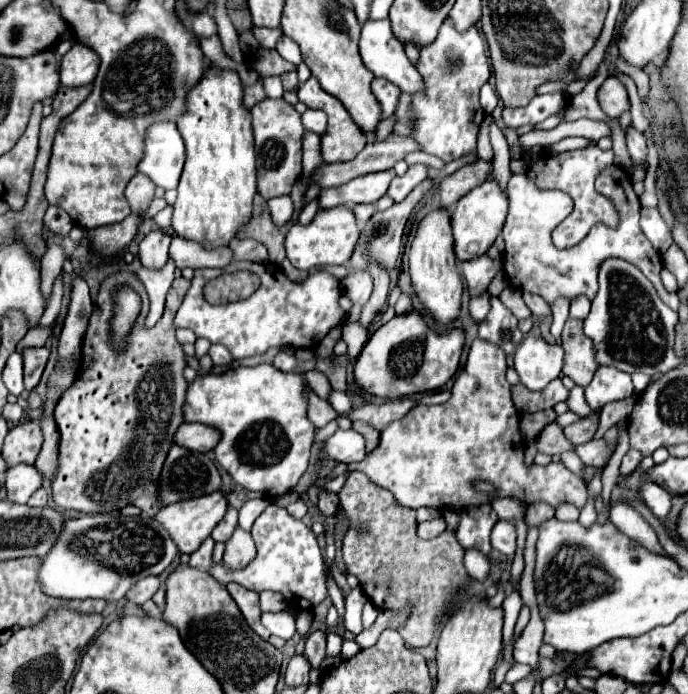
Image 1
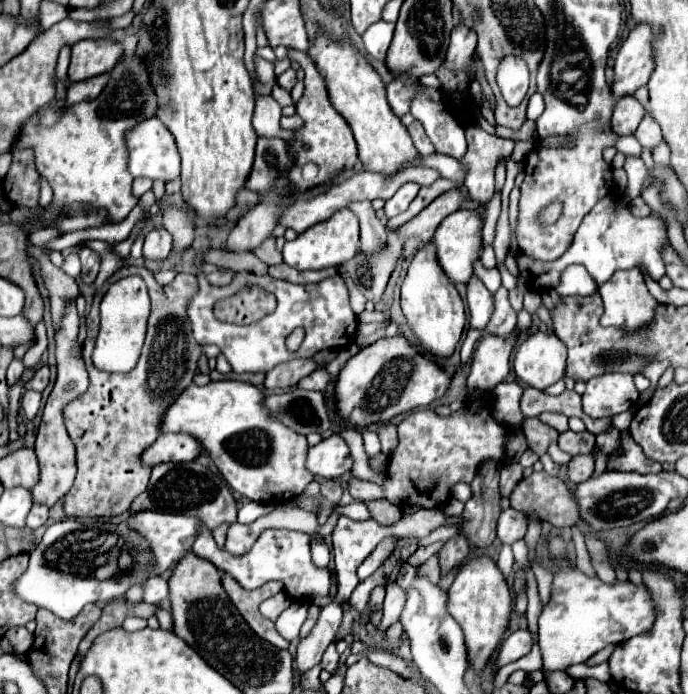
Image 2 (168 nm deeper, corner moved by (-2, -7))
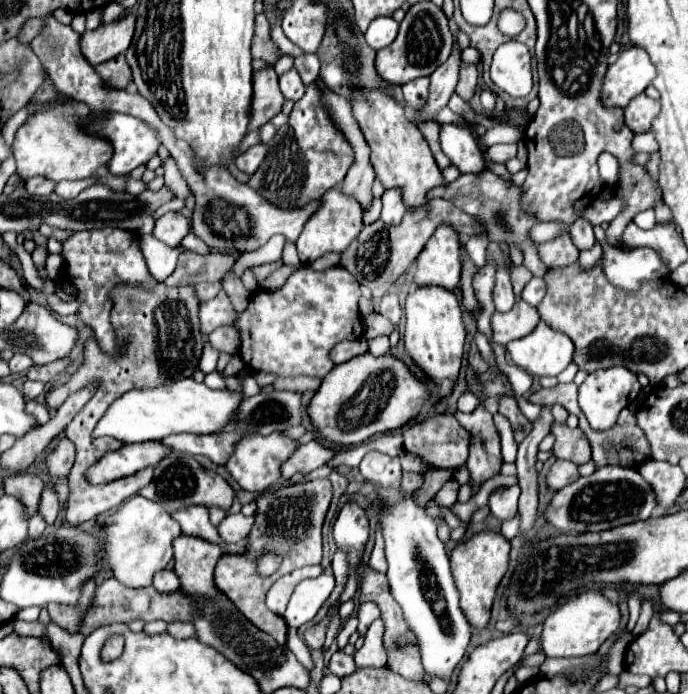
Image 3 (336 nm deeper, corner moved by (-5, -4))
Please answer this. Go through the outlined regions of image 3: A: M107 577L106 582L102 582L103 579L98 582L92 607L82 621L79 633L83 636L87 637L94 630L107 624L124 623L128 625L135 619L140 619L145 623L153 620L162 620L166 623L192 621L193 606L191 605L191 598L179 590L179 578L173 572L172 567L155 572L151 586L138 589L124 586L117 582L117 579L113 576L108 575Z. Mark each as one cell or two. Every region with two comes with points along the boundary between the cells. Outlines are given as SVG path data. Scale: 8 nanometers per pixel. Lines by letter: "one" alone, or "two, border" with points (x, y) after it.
A: two, border (151, 586), (161, 593), (178, 590)

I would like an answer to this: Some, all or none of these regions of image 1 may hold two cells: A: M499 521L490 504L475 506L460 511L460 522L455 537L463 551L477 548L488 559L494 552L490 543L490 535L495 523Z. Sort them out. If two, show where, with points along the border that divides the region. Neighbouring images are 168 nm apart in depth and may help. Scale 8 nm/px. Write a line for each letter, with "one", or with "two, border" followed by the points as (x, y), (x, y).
A: one

